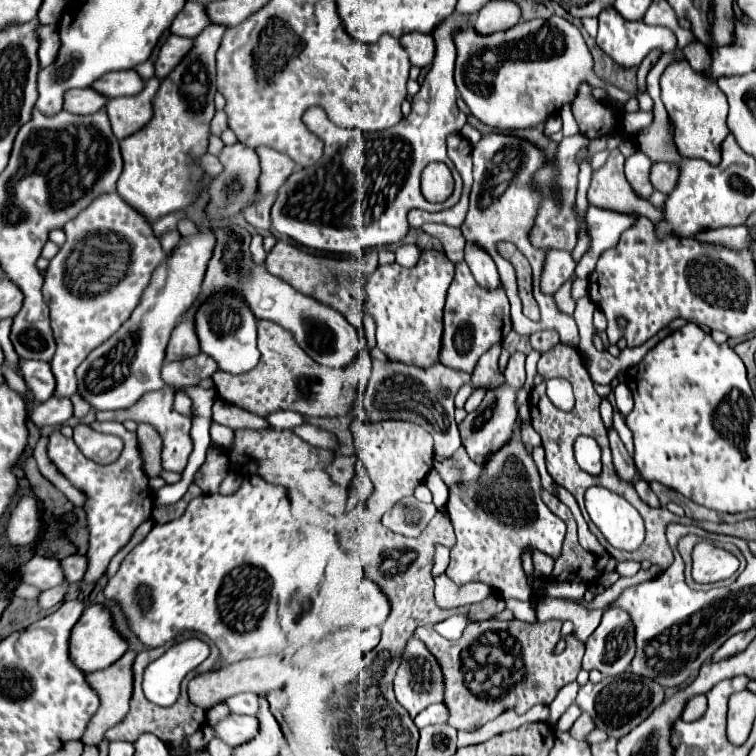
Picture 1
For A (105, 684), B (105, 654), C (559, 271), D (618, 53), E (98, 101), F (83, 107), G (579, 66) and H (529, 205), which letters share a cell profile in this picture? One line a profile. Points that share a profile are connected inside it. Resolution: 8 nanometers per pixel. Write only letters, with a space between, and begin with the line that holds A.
A
B
C
D
E F
G
H

